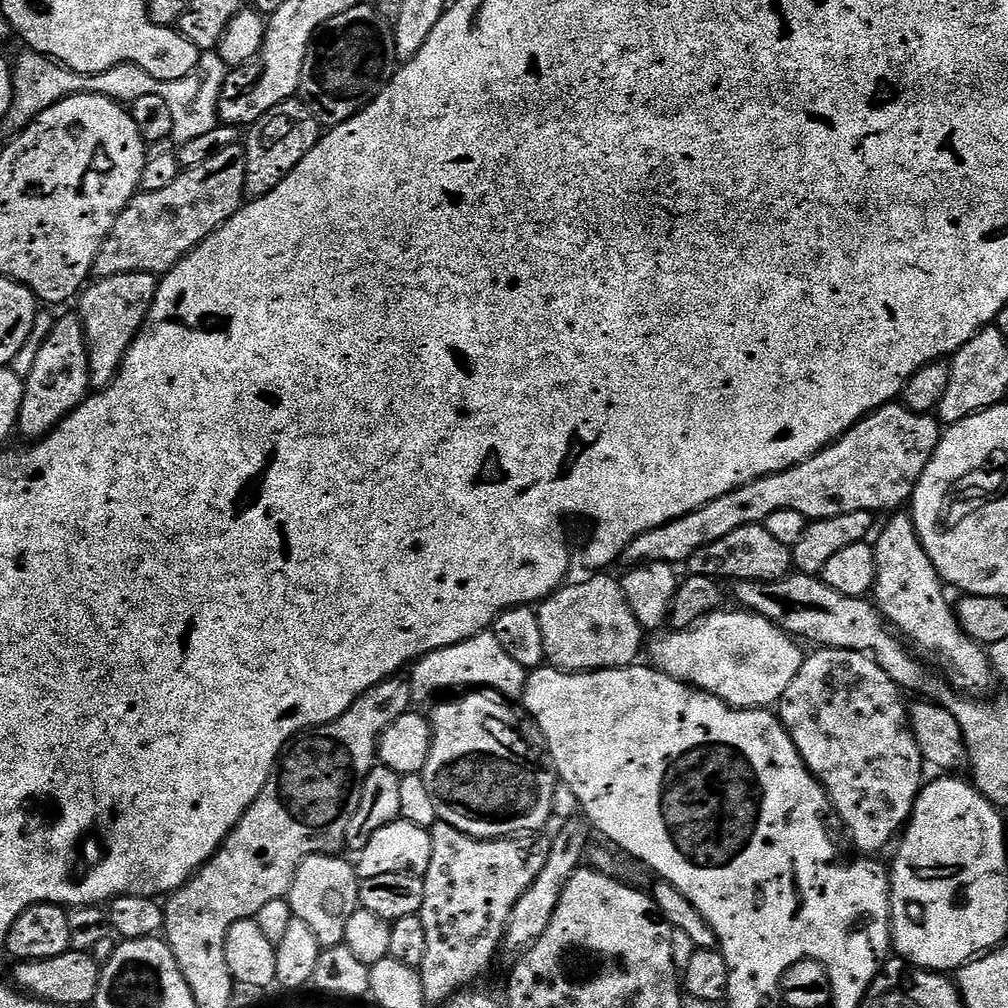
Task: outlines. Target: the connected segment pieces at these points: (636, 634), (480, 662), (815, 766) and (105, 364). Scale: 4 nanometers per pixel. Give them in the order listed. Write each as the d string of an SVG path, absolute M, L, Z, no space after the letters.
M608 574L592 575L596 576L582 581L581 584L569 583L561 587L538 608L542 642L546 645L546 661L561 672L599 672L602 668L629 668L641 659L640 643L643 642L646 632L641 628L638 618L634 618L620 580L617 577L604 576Z
M486 631L479 632L466 642L458 642L454 646L446 646L442 650L434 650L420 657L411 665L410 679L412 695L417 701L428 700L439 692L450 691L451 688L464 688L460 690L491 690L509 701L516 702L524 695L528 672L518 666L518 662L514 662L514 658L510 658L506 650L502 650L502 642L498 642L498 638L491 631Z
M823 646L817 647L815 650L817 652L813 656L812 653L805 655L798 674L794 674L794 682L790 682L790 686L786 686L786 694L782 694L782 698L778 702L778 715L781 722L784 723L785 730L790 734L790 738L802 758L802 762L812 771L812 777L828 793L828 799L835 815L837 817L840 815L841 822L848 827L848 832L852 835L852 840L856 843L857 850L860 851L857 853L880 854L876 852L882 851L892 839L895 841L901 829L912 819L912 808L916 804L918 794L926 780L926 775L924 776L926 765L922 754L918 750L918 742L912 733L912 726L908 723L910 708L907 703L904 705L903 698L905 699L905 697L902 695L900 687L893 682L890 674L886 674L886 670L882 670L882 666L878 666L878 662L874 662L870 656L864 656L862 653L854 650L826 648Z
M136 271L99 277L95 282L81 291L78 315L84 324L84 337L88 343L89 381L93 389L103 390L118 374L133 338L140 332L156 297L159 279L155 273Z

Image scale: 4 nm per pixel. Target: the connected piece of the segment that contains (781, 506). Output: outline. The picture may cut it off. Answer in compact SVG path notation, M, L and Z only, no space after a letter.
M900 402L884 404L877 412L865 416L846 435L828 445L817 456L811 456L806 462L787 468L785 472L776 472L773 476L764 476L750 482L682 518L666 522L634 538L634 542L630 542L630 546L626 546L626 550L620 555L619 563L624 564L625 569L650 562L683 565L695 552L702 550L702 546L710 546L710 542L718 542L718 538L726 538L726 534L734 534L734 530L742 526L763 524L766 518L770 518L770 514L774 514L774 510L798 510L798 514L802 514L810 522L815 522L855 512L888 514L893 510L903 509L911 501L916 484L922 478L922 470L926 470L941 435L942 424L935 415L911 412Z

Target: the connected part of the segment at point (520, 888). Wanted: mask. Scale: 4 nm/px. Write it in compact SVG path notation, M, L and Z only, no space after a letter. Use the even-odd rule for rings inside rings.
M437 822L430 831L432 834L432 853L430 854L430 866L422 873L424 897L422 898L422 910L419 914L422 926L426 926L426 958L422 958L422 966L418 971L422 982L422 994L424 995L425 1005L440 1004L440 1006L444 1006L457 992L461 991L465 986L471 985L468 984L471 980L478 979L491 966L492 959L496 956L496 951L501 951L504 929L510 914L514 910L514 902L518 902L518 898L522 898L522 894L532 885L534 878L538 878L538 874L542 874L542 866L546 866L546 858L548 857L549 841L547 839L543 840L545 837L540 834L525 834L519 838L479 840L477 836L466 834L462 830L458 830L454 826L443 822Z

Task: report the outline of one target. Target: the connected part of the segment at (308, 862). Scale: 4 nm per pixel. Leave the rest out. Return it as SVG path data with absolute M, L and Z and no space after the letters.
M317 854L305 858L294 874L294 882L286 897L293 917L310 926L321 949L336 948L344 943L346 922L350 922L350 914L360 907L361 879L356 874L353 861L332 855Z

